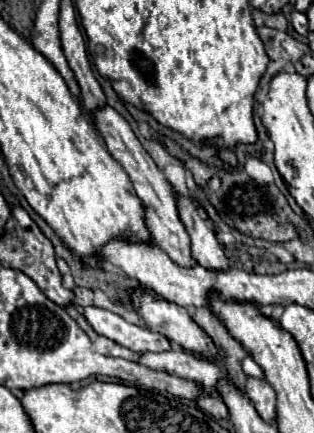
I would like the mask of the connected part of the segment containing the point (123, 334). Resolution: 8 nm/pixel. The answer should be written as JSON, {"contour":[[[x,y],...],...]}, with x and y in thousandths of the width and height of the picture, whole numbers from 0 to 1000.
{"contour":[[[277,707],[264,730],[296,753],[296,762],[322,776],[366,785],[373,794],[417,804],[430,813],[525,813],[545,808],[538,785],[519,771],[481,767],[468,758],[443,758],[366,721],[322,716],[309,707]]]}

